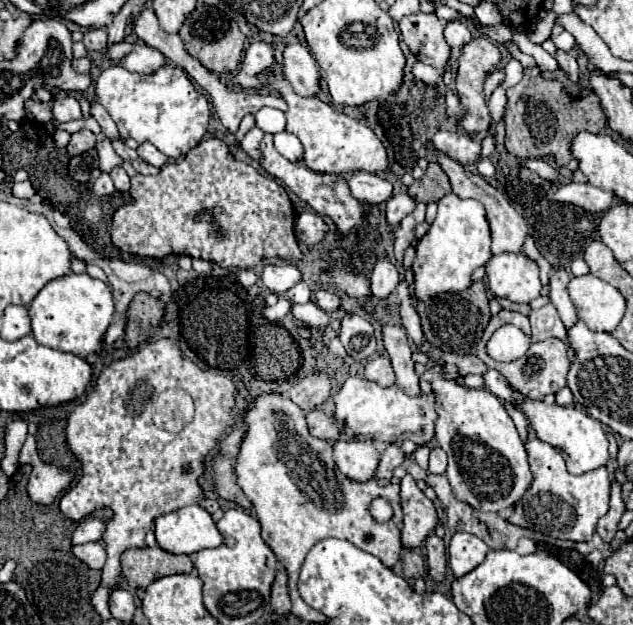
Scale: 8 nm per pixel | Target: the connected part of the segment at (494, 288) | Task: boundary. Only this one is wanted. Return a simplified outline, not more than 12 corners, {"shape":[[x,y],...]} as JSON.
{"shape":[[523,253],[487,263],[493,295],[531,303],[541,295],[539,265]]}

